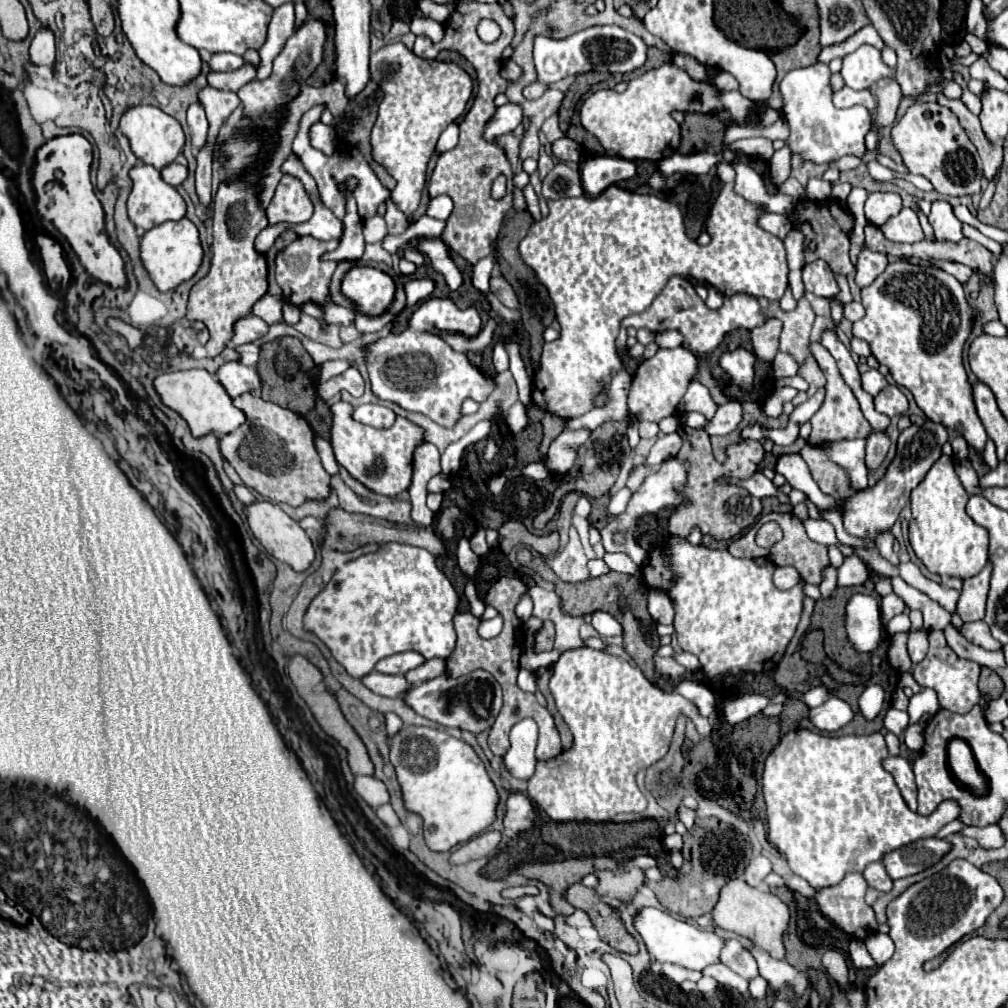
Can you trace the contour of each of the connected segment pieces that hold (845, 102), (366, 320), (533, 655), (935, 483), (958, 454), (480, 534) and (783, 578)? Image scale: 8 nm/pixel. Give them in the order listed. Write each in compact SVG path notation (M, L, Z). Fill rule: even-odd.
M842 87L840 91L834 93L834 105L838 109L846 109L846 107L854 107L854 105L864 105L864 107L868 107L872 111L874 105L876 105L876 99L874 99L874 95L868 89L854 91L850 87Z
M356 313L356 321L354 321L354 325L356 325L356 329L358 329L360 333L372 333L372 331L380 331L380 329L382 329L384 325L388 325L392 319L394 319L394 317L392 317L390 313L376 315L376 317Z
M526 647L522 657L520 657L520 667L528 669L528 671L536 671L540 667L550 667L558 661L560 651L544 651L544 653L536 653L532 647Z
M942 455L918 487L912 489L910 545L930 573L968 579L984 569L988 561L988 531L968 517L964 509L968 497L948 455Z
M958 435L956 439L952 439L952 449L954 449L956 459L966 459L968 457L968 443L966 443L964 437Z
M478 527L474 531L474 535L470 537L470 547L476 555L486 555L488 553L488 545L486 545L486 529Z
M776 567L774 585L778 589L792 589L794 585L798 585L798 581L800 581L800 575L794 567Z

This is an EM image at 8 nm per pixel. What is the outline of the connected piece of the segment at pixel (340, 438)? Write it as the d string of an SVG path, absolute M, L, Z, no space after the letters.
M338 401L330 407L334 413L332 447L340 467L344 467L356 481L378 495L394 497L410 487L412 479L412 453L424 441L422 429L404 417L396 417L390 429L374 429L352 419L352 405Z

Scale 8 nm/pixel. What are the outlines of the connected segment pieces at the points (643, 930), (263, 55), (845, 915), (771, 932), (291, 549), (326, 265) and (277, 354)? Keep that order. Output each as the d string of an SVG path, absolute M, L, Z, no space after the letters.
M642 907L640 911L634 913L632 923L634 923L634 929L640 933L640 937L644 939L644 945L650 957L656 961L666 961L666 963L674 963L680 967L696 969L696 971L702 971L706 965L718 961L722 939L716 933L698 929L696 925L688 921L672 917L668 911L660 911L654 907Z
M284 3L274 11L272 21L268 25L268 39L260 47L260 67L256 71L258 81L266 79L272 73L272 61L284 49L294 29L294 3Z
M848 873L840 883L832 885L832 887L822 887L820 891L816 891L816 903L820 905L820 911L842 931L846 931L850 937L856 939L866 939L868 935L872 935L878 929L878 923L874 919L874 911L872 907L866 905L864 901L864 893L866 893L868 885L864 881L864 877L860 873Z
M730 879L720 889L720 899L712 911L712 919L718 927L750 939L756 947L768 951L776 959L784 959L782 933L788 925L790 911L788 911L788 905L782 903L776 895L758 891L758 889L750 887L748 883L744 883L742 879Z
M256 501L252 505L246 505L244 511L250 531L274 559L286 561L296 571L306 571L310 567L310 563L314 561L312 541L306 537L306 531L292 517L288 517L278 505L272 505L270 501Z
M298 237L290 245L286 245L282 251L276 255L276 281L284 291L284 299L292 305L302 305L302 303L324 303L328 285L330 285L330 275L334 269L332 261L320 261L320 255L326 251L332 251L340 245L340 239L332 241L318 241L314 237Z
M282 337L274 339L260 347L260 361L258 361L258 375L262 381L262 399L296 411L298 415L306 415L314 407L316 383L304 377L304 371L314 367L312 357L306 353L298 337Z

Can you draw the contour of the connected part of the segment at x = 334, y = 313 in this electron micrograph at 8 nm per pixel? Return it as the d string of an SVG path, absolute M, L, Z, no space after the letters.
M326 305L324 307L324 317L330 323L338 323L338 325L350 325L354 321L354 313L344 309L344 307L336 307L336 305Z

